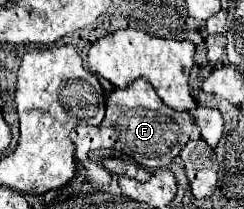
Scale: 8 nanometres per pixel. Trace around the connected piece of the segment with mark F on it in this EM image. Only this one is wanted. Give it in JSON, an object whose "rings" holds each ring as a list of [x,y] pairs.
{"rings":[[[137,79],[137,83],[131,83],[127,89],[115,89],[107,95],[107,113],[99,126],[79,125],[70,137],[75,143],[75,157],[79,161],[87,159],[87,153],[93,149],[117,149],[137,159],[137,163],[143,167],[161,169],[169,165],[189,141],[201,139],[201,133],[197,131],[197,125],[189,113],[169,109],[153,87],[145,83],[145,79]]]}

